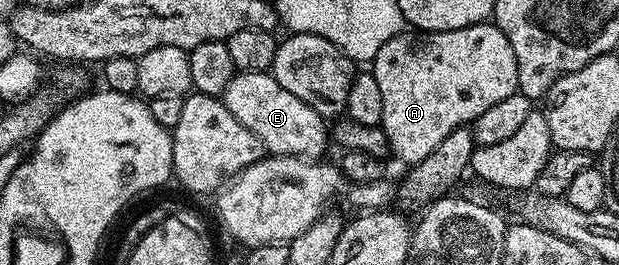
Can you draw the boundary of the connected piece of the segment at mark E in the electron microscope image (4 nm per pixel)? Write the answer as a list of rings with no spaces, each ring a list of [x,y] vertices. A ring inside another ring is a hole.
[[[235,72],[232,83],[228,83],[226,92],[222,94],[220,100],[223,105],[228,107],[228,111],[232,111],[232,115],[241,125],[248,127],[248,131],[252,131],[258,136],[263,150],[267,154],[275,157],[304,157],[307,159],[318,159],[325,154],[322,152],[326,149],[326,141],[328,145],[327,118],[321,117],[316,110],[308,107],[308,103],[304,103],[304,99],[296,99],[296,95],[292,95],[292,91],[284,91],[284,87],[280,87],[280,83],[276,83],[276,79],[269,72]]]

